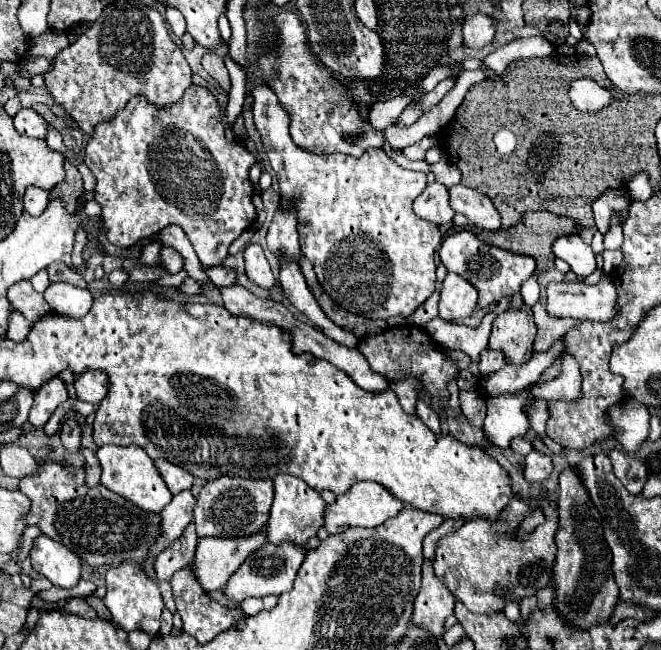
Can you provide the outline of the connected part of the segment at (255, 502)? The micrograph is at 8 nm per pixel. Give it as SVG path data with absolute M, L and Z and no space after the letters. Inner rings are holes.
M217 477L207 481L195 505L195 525L199 537L245 537L261 529L269 519L273 503L271 479L243 479L243 477Z

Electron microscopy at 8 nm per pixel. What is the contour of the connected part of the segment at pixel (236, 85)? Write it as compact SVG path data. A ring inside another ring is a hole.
M227 57L225 59L225 65L227 65L227 71L231 75L231 91L229 91L229 105L227 105L227 119L229 123L235 121L235 117L241 113L241 107L243 107L243 99L245 99L245 73L243 69L239 69L239 65Z

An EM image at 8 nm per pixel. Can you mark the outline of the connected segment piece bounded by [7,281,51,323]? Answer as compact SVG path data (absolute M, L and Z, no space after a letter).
M17 281L7 291L7 299L15 311L21 311L31 323L35 323L41 315L47 315L51 307L45 303L43 295L33 291L29 281Z

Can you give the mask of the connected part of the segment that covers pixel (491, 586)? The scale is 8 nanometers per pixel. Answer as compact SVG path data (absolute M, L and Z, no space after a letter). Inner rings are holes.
M547 495L537 497L539 501L539 509L545 515L545 523L541 523L533 533L529 533L527 537L519 535L519 527L523 523L523 519L533 511L533 505L529 505L527 499L519 499L513 497L507 507L499 513L497 519L471 519L467 521L461 529L457 529L453 535L443 537L437 543L437 551L435 551L435 575L449 587L449 591L453 595L457 595L457 599L473 613L477 615L487 615L489 611L499 611L503 609L507 603L523 599L525 595L533 595L539 589L545 589L551 583L551 573L553 573L553 565L555 565L555 555L557 555L557 543L555 543L555 533L559 531L559 513L557 513L557 505L553 501L547 499Z

